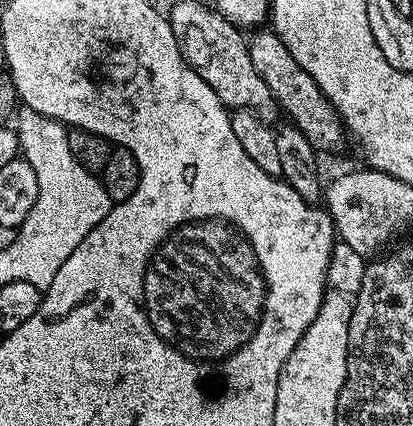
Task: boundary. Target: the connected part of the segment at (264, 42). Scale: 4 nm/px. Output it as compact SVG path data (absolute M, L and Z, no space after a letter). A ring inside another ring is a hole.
M258 29L249 36L246 48L252 57L256 73L264 77L264 85L268 85L275 104L290 114L289 122L298 127L319 152L336 150L342 143L342 135L344 136L342 118L335 107L326 100L316 81L312 81L312 77L308 77L304 69L300 69L296 57L288 53L284 41L280 41L280 37L272 29Z

